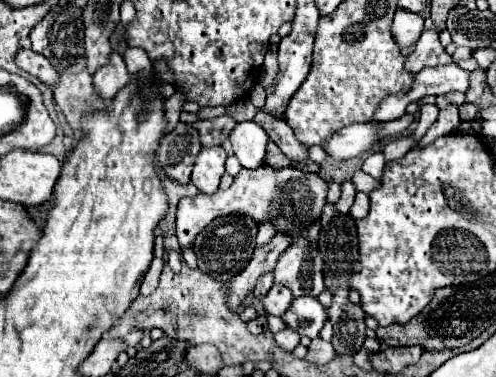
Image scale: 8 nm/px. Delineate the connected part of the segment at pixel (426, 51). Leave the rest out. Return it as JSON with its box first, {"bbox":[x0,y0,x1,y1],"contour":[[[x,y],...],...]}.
{"bbox":[406,27,452,73],"contour":[[[430,27],[424,31],[416,43],[414,53],[406,61],[406,69],[412,73],[418,73],[424,67],[438,67],[438,65],[448,65],[452,63],[452,57],[444,51],[438,39],[440,31],[436,27]]]}

